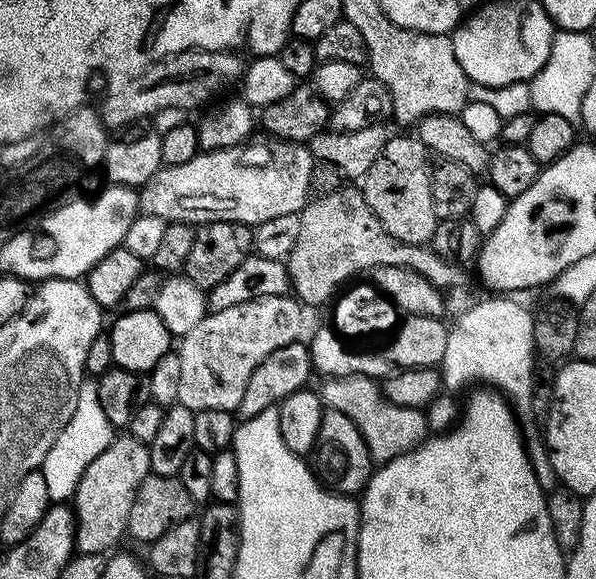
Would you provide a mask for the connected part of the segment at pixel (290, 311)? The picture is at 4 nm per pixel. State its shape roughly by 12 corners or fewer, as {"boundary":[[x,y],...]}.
{"boundary":[[289,295],[212,311],[178,340],[179,402],[241,405],[253,369],[300,338]]}

